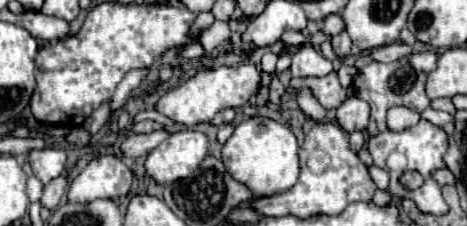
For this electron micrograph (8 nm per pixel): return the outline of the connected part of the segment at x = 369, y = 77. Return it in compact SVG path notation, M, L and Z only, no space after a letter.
M426 50L426 52L418 52L418 54L410 54L408 58L400 58L396 62L390 64L382 64L382 62L370 62L368 66L364 66L358 76L354 78L354 90L356 96L366 100L372 108L372 120L368 124L368 134L380 134L380 130L386 130L386 110L390 106L408 106L416 112L422 112L424 108L430 106L430 100L424 92L424 84L426 84L426 72L424 70L432 70L436 64L436 52Z

